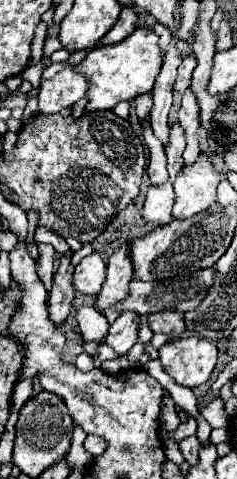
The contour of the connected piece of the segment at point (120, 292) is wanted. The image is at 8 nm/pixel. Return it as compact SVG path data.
M118 248L108 260L108 276L102 284L100 294L94 300L96 310L104 310L112 304L120 304L128 296L128 282L132 280L132 262L128 258L128 248Z

